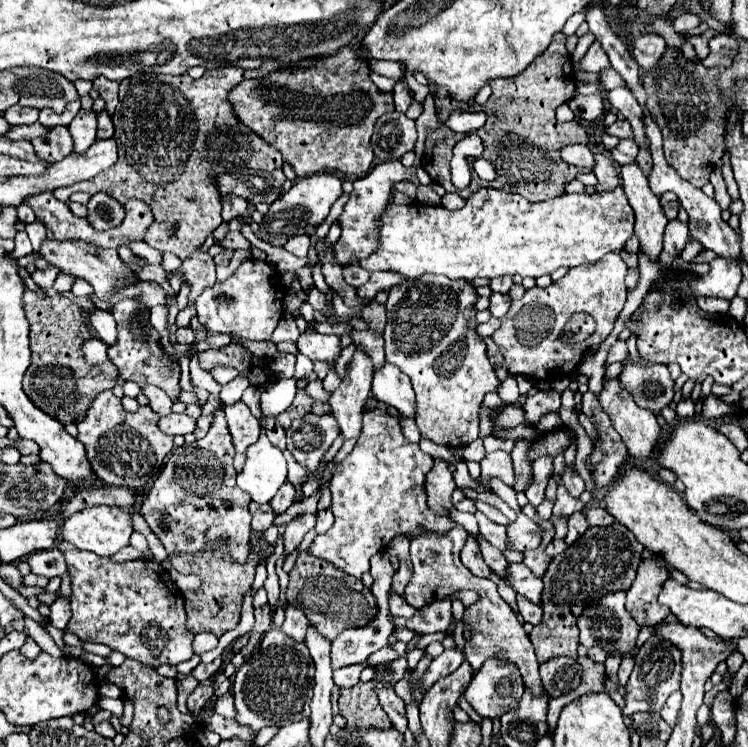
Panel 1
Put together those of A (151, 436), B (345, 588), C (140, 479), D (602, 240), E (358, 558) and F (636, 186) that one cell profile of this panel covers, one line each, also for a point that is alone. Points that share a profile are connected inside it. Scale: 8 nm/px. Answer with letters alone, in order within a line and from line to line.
A C
B
D
E
F

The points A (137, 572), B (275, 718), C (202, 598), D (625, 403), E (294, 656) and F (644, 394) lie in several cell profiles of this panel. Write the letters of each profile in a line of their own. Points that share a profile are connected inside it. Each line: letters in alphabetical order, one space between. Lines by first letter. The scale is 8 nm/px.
A
B E
C
D
F

